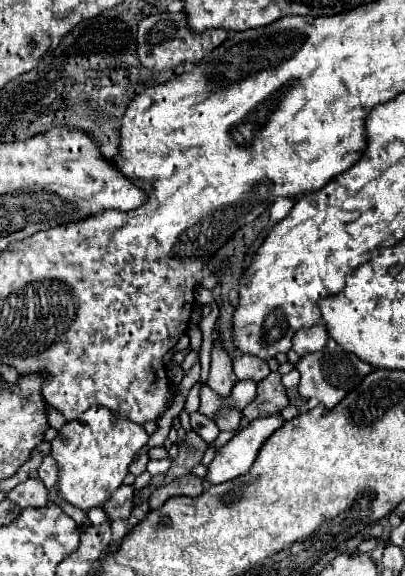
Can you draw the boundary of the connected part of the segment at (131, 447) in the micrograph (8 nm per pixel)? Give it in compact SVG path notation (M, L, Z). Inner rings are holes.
M89 408L79 420L67 422L55 440L51 440L51 456L59 466L59 498L81 508L83 512L101 506L123 484L135 454L145 442L147 432L139 424L115 420L107 408Z

